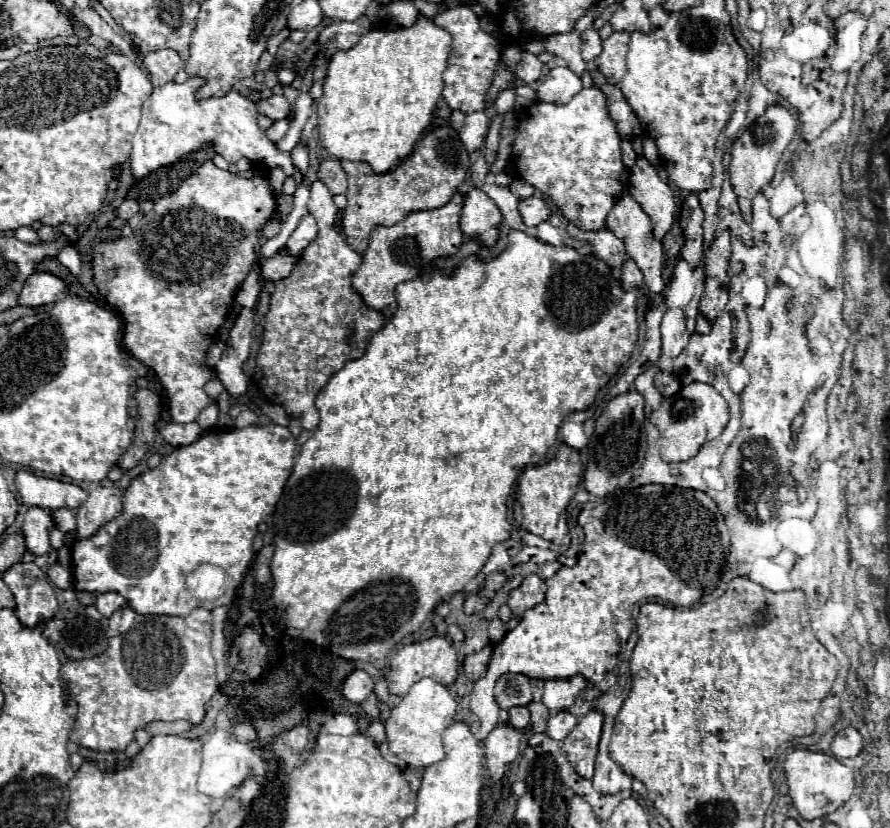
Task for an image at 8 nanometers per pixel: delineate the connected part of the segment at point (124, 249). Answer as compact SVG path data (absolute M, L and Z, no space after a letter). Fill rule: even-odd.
M204 162L176 192L154 204L132 238L102 242L94 248L94 284L124 316L124 346L136 360L150 366L164 384L174 422L194 422L200 412L214 402L204 392L204 384L212 378L212 370L206 366L206 354L226 318L230 302L256 260L260 230L274 212L276 200L262 166L254 166L252 176L244 178L220 170L214 162Z

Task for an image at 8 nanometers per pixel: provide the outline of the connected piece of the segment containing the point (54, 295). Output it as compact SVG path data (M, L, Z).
M34 272L26 282L18 296L18 304L22 306L42 306L52 304L60 298L60 294L66 290L66 284L62 278L50 274L50 272Z

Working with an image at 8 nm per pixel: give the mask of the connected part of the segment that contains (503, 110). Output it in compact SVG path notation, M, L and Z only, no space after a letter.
M512 80L512 86L506 88L506 90L502 90L498 94L498 98L494 100L496 112L498 114L508 114L514 108L514 98L516 98L516 86L514 86L514 80Z

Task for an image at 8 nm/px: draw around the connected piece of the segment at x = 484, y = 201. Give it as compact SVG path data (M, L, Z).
M478 188L466 194L460 216L460 228L466 238L478 238L484 246L494 246L498 240L500 222L502 212L488 194Z

